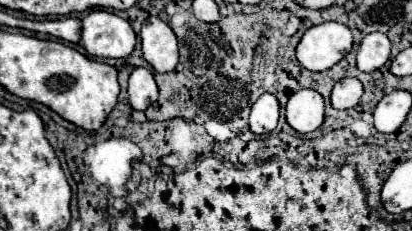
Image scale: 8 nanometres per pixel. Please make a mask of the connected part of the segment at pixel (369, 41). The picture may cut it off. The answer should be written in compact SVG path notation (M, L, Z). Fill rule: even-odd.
M373 32L365 36L357 50L357 68L361 72L375 72L379 70L391 56L391 42L381 32Z

